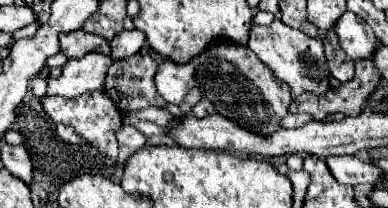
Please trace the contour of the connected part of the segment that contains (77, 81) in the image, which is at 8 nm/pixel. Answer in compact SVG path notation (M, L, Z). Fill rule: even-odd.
M97 51L85 53L79 59L69 59L59 77L47 79L49 81L47 95L61 95L73 99L87 91L103 89L105 73L111 67L111 63L113 63L111 55L103 55Z

